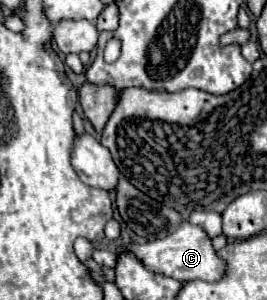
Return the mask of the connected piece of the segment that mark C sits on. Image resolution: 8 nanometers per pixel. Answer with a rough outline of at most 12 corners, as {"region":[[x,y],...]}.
{"region":[[188,221],[160,241],[130,243],[148,269],[220,281],[226,261]]}

